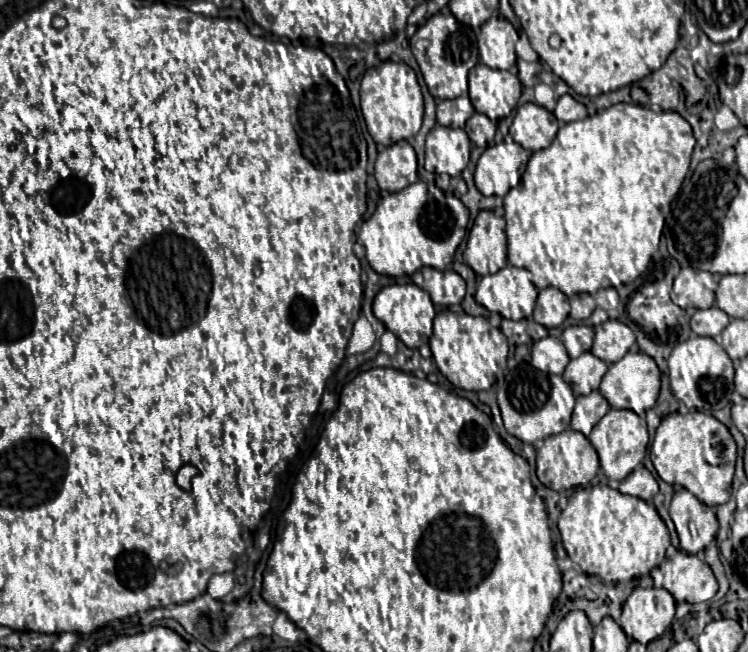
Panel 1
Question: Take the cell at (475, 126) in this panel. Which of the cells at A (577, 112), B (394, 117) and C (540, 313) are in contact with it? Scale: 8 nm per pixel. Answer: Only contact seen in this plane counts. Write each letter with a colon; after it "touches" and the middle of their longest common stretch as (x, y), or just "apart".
A: apart
B: apart
C: apart

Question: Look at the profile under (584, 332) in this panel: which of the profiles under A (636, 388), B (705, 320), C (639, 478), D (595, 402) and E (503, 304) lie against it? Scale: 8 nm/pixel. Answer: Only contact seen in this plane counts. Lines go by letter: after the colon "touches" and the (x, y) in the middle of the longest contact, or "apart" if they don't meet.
A: apart
B: apart
C: apart
D: apart
E: apart

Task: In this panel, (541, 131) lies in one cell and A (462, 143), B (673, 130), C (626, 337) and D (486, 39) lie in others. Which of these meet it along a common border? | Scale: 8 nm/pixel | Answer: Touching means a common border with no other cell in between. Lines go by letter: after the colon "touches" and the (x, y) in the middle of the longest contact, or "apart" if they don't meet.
A: apart
B: touches (550, 143)
C: apart
D: apart

